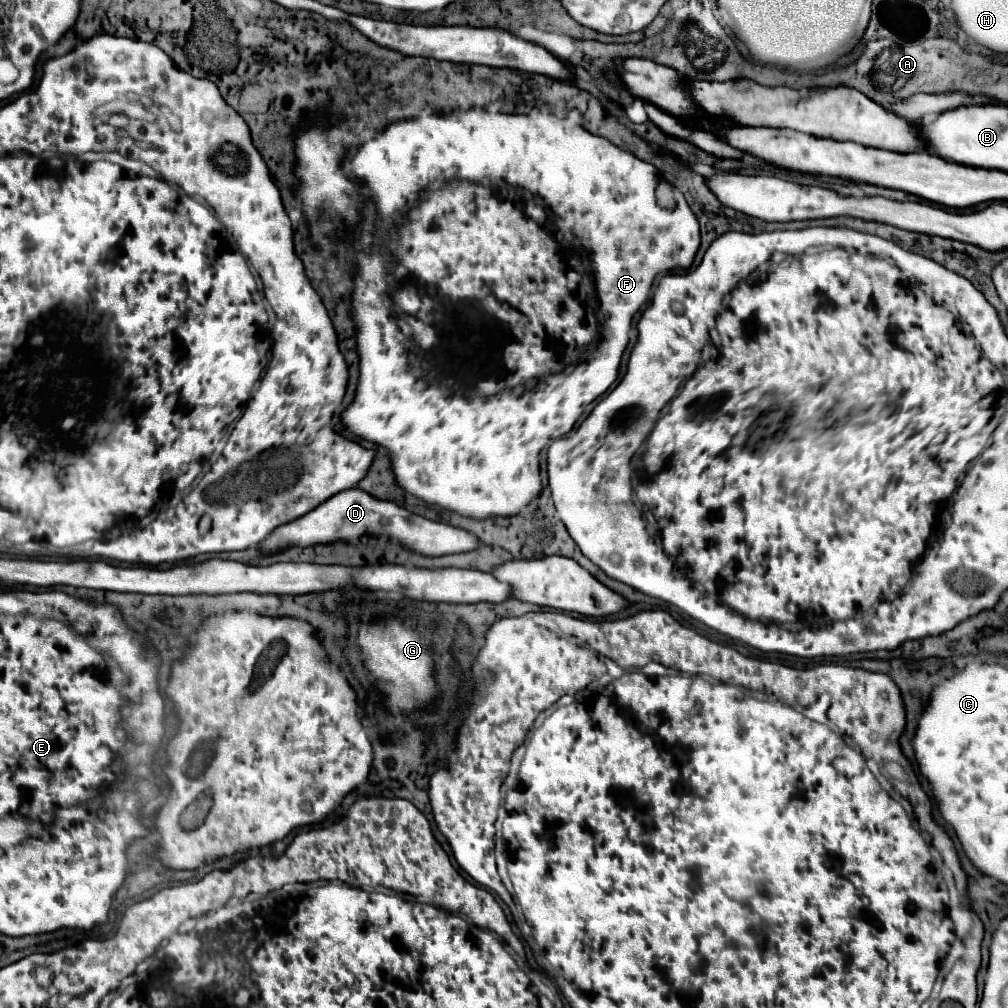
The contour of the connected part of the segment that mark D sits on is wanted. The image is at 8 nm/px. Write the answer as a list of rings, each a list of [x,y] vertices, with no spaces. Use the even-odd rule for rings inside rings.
[[[359,488],[335,494],[329,502],[323,502],[315,512],[309,512],[307,516],[293,520],[291,524],[285,524],[283,528],[277,528],[261,546],[261,552],[273,554],[289,546],[315,546],[315,544],[331,544],[335,540],[357,540],[365,534],[371,536],[391,536],[403,542],[403,546],[425,554],[425,556],[443,556],[443,554],[457,554],[457,552],[471,552],[477,550],[481,540],[467,530],[455,528],[451,524],[433,522],[423,516],[417,516],[395,502],[379,500]]]

